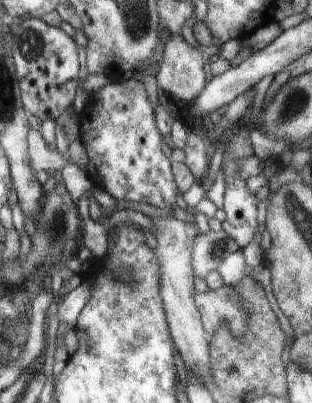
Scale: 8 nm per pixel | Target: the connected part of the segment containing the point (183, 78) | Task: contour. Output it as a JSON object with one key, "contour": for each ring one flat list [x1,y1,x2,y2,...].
{"contour":[[171,34,169,40,165,42,165,50,163,50,163,62,159,66,159,72,157,72,157,82,161,86,161,90,173,98,173,100,183,100,183,102,191,102,195,100,203,88,207,86,205,84,205,72,207,72,207,60,213,58,213,48,215,46,191,46,187,44,181,34]]}

